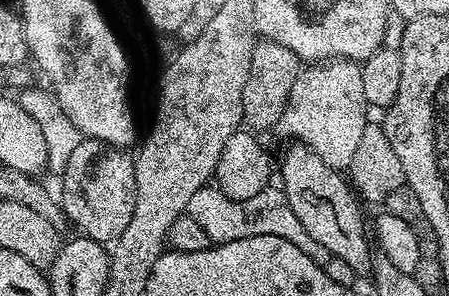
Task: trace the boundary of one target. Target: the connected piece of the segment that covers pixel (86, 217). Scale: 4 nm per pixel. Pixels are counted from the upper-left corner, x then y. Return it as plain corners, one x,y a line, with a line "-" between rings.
84,138
77,149
73,149
61,172
61,206
68,224
75,226
80,236
110,245
125,233
125,225
129,225
129,217
133,217
135,200
135,164
127,154
126,150
89,138

